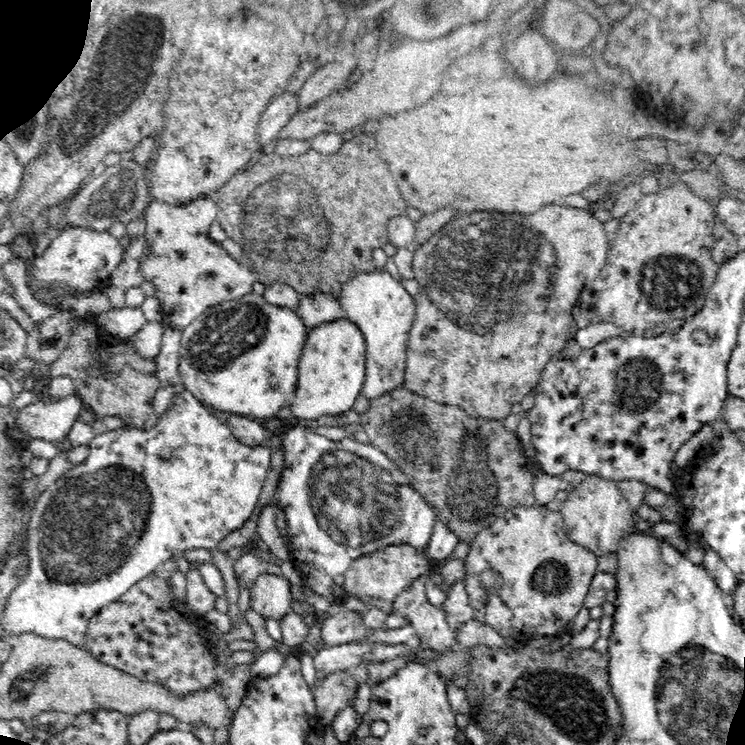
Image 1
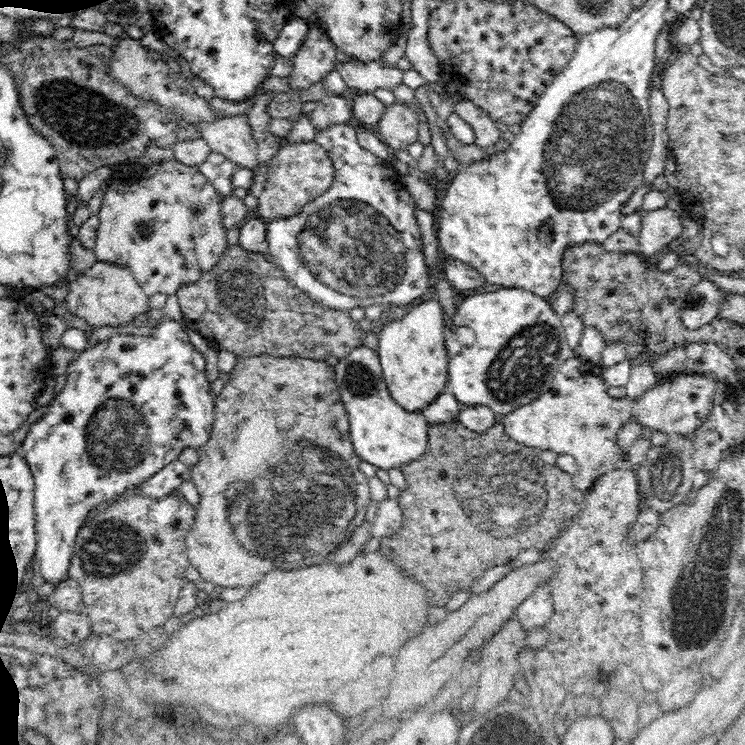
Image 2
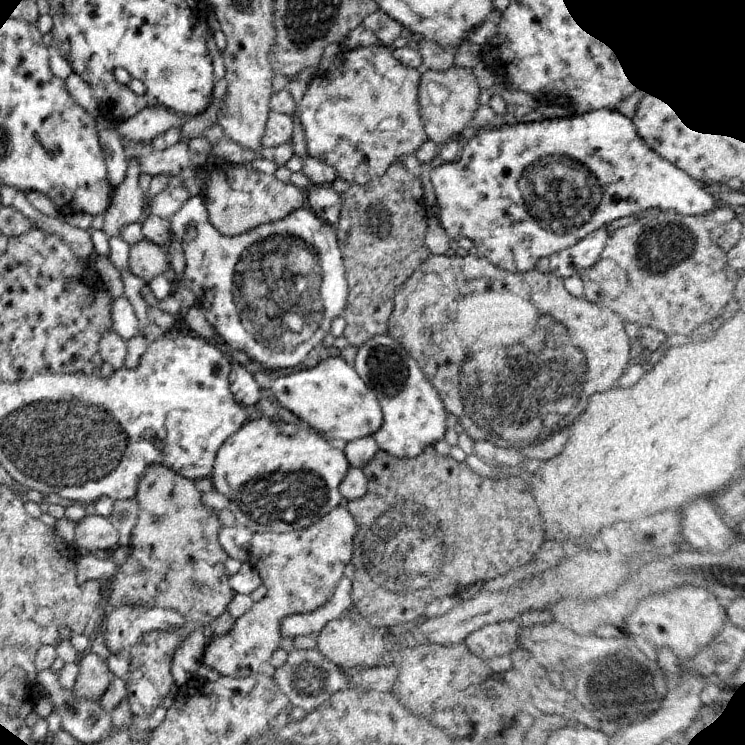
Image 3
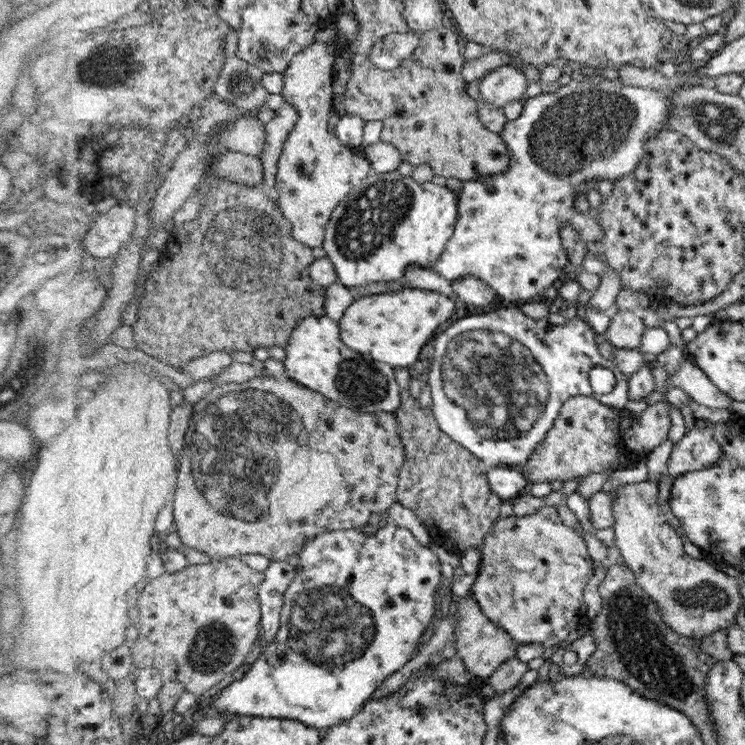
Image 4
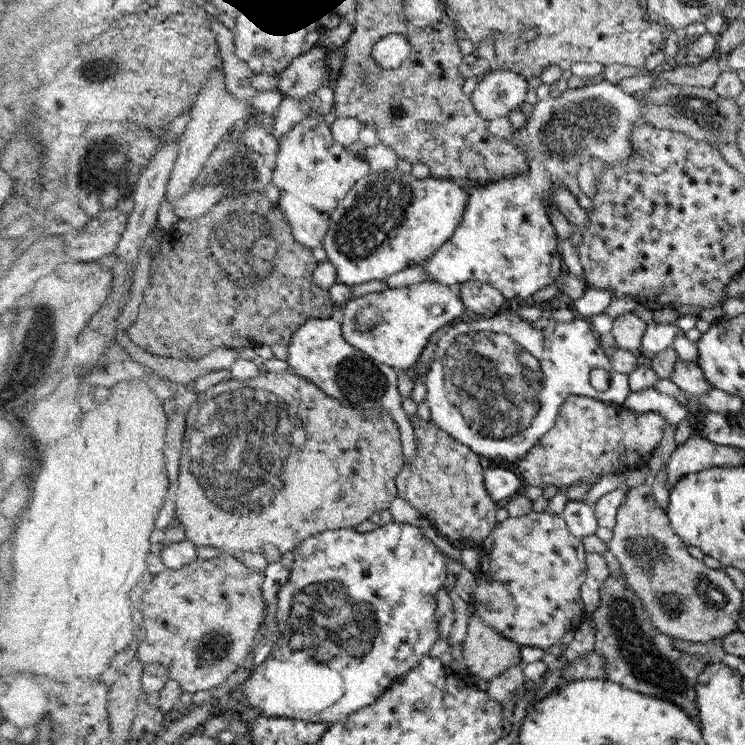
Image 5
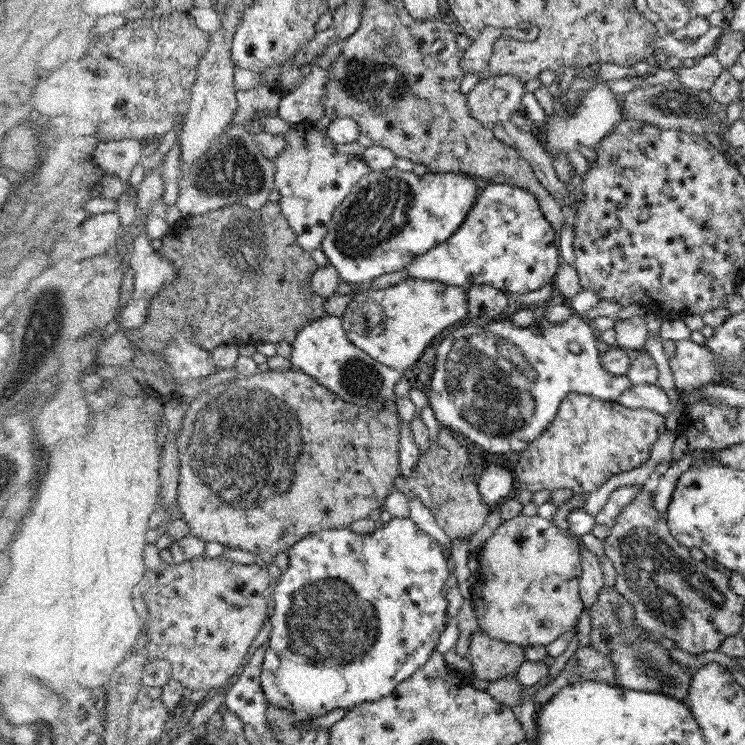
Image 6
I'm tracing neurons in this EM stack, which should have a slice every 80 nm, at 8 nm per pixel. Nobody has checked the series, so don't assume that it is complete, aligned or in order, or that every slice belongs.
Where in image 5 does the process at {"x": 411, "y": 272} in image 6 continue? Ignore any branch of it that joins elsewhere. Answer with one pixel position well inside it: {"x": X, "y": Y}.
{"x": 507, "y": 239}

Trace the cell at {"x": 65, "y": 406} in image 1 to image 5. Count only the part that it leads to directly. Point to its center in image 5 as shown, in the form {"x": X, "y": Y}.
{"x": 502, "y": 92}

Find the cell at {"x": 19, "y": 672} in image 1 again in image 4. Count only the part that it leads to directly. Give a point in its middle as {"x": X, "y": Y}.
{"x": 722, "y": 123}

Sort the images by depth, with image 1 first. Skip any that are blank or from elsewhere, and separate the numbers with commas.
1, 2, 3, 4, 5, 6

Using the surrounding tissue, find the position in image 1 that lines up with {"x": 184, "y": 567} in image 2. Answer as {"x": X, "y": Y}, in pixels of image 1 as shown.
{"x": 608, "y": 242}

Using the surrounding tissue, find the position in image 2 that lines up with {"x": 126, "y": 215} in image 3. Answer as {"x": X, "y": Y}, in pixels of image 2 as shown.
{"x": 371, "y": 79}

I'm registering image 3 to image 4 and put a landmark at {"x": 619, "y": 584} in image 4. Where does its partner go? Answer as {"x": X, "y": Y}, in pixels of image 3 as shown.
{"x": 299, "y": 56}

